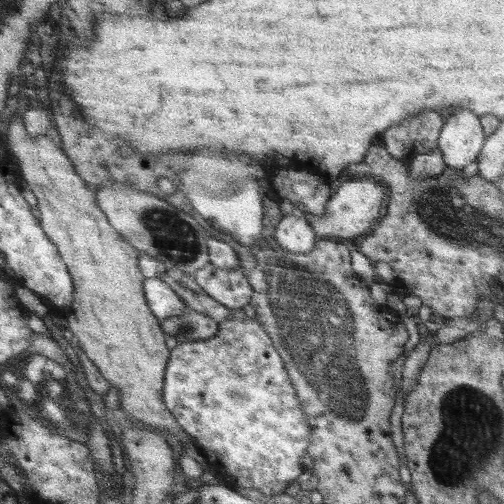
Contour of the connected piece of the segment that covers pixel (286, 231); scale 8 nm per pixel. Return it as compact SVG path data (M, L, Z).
M301 212L284 215L277 224L274 237L276 242L290 252L306 254L313 250L317 234Z

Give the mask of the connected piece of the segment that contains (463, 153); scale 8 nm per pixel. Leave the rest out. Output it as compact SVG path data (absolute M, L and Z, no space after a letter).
M467 108L446 114L437 140L445 168L462 170L477 160L487 139L479 118Z

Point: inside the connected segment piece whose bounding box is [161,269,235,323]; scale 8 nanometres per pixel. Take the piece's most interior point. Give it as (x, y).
(186, 285)

